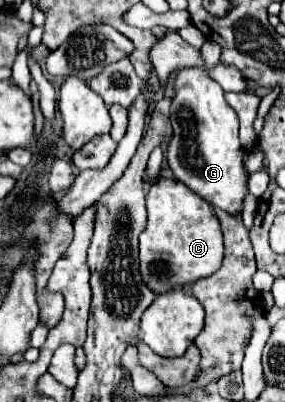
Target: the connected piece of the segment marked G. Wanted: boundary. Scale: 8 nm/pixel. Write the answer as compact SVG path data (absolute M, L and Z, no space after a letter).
M186 68L176 76L170 122L172 138L168 140L166 160L174 178L214 208L228 214L240 214L246 198L248 172L244 170L244 150L238 140L238 116L224 100L224 90L206 70Z

